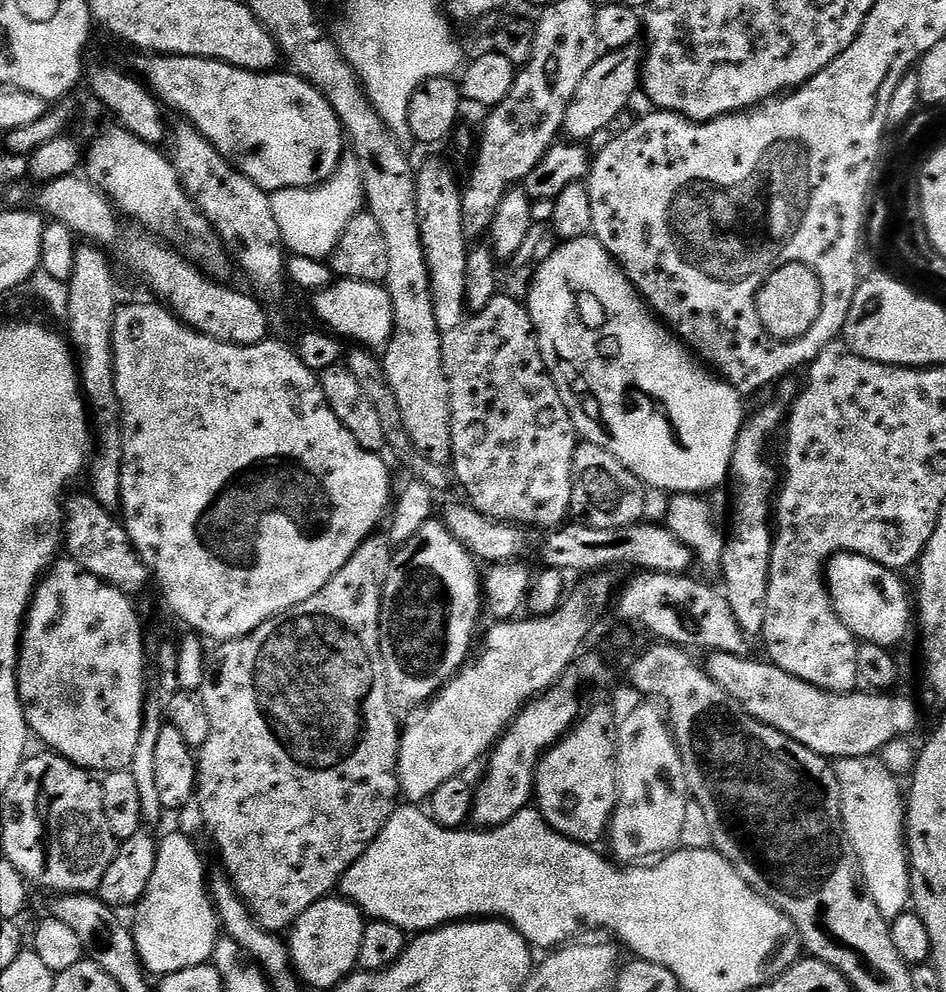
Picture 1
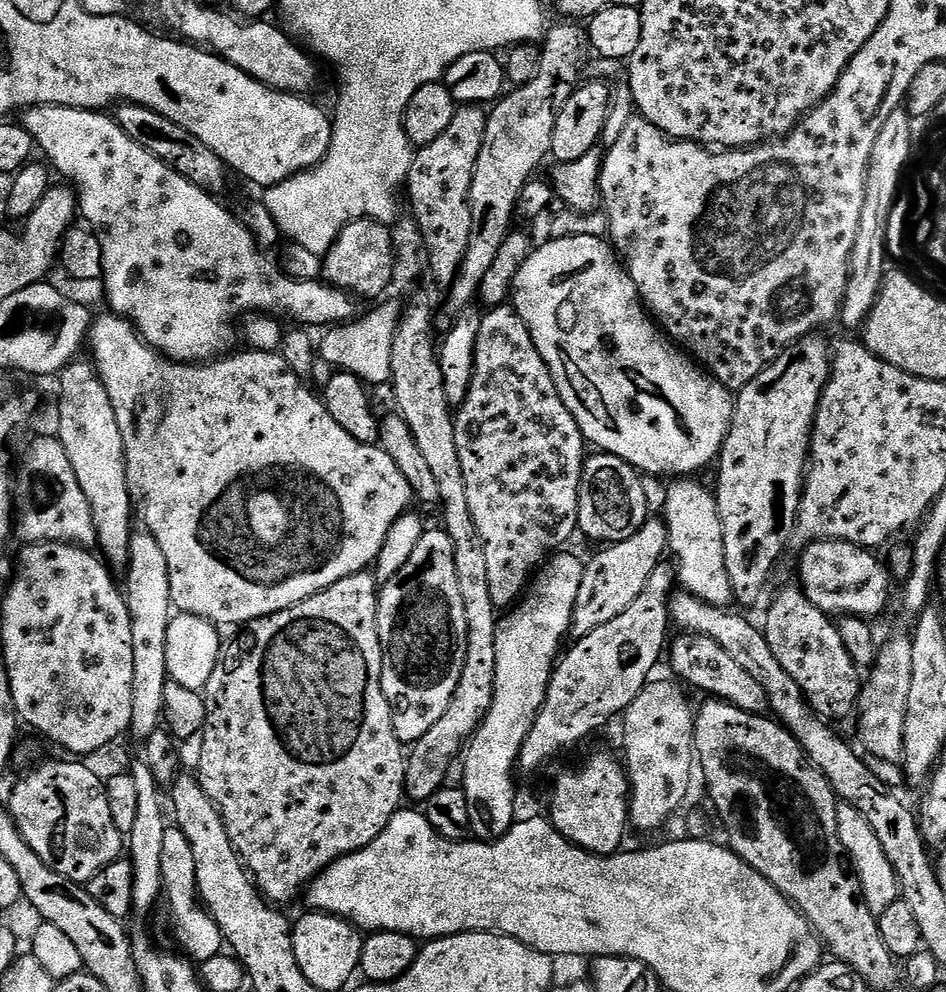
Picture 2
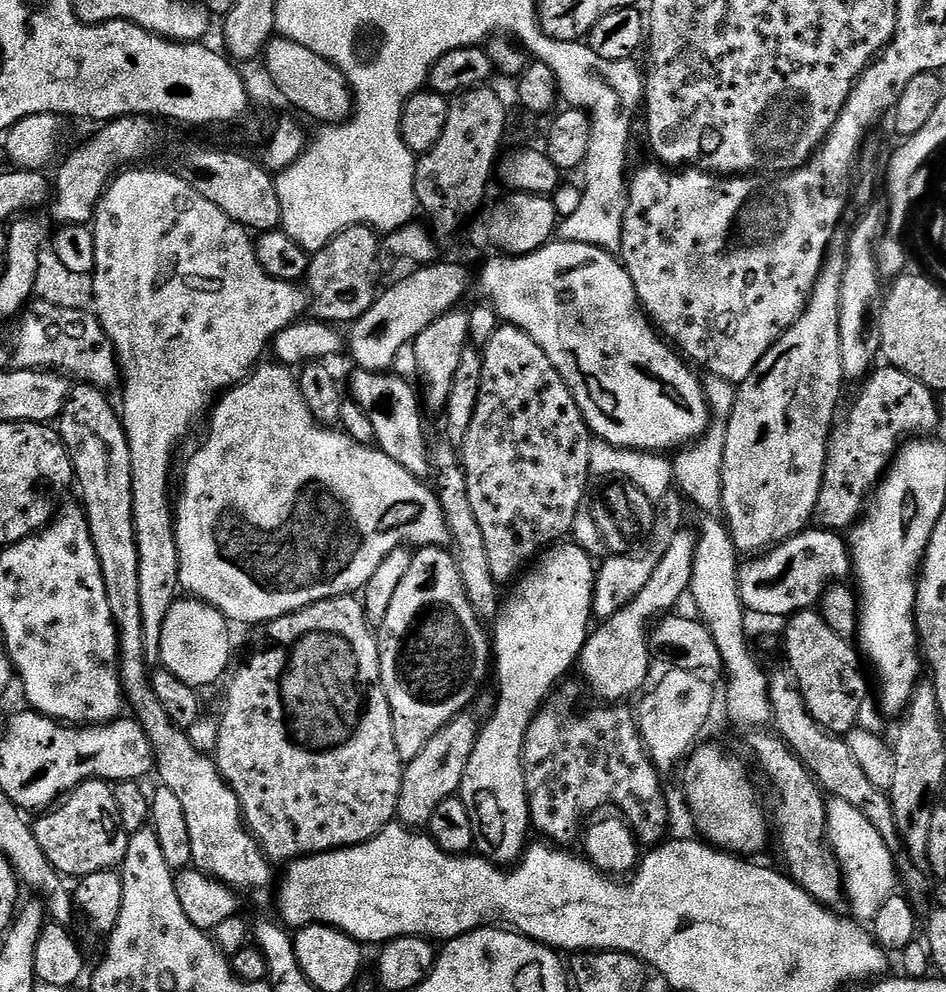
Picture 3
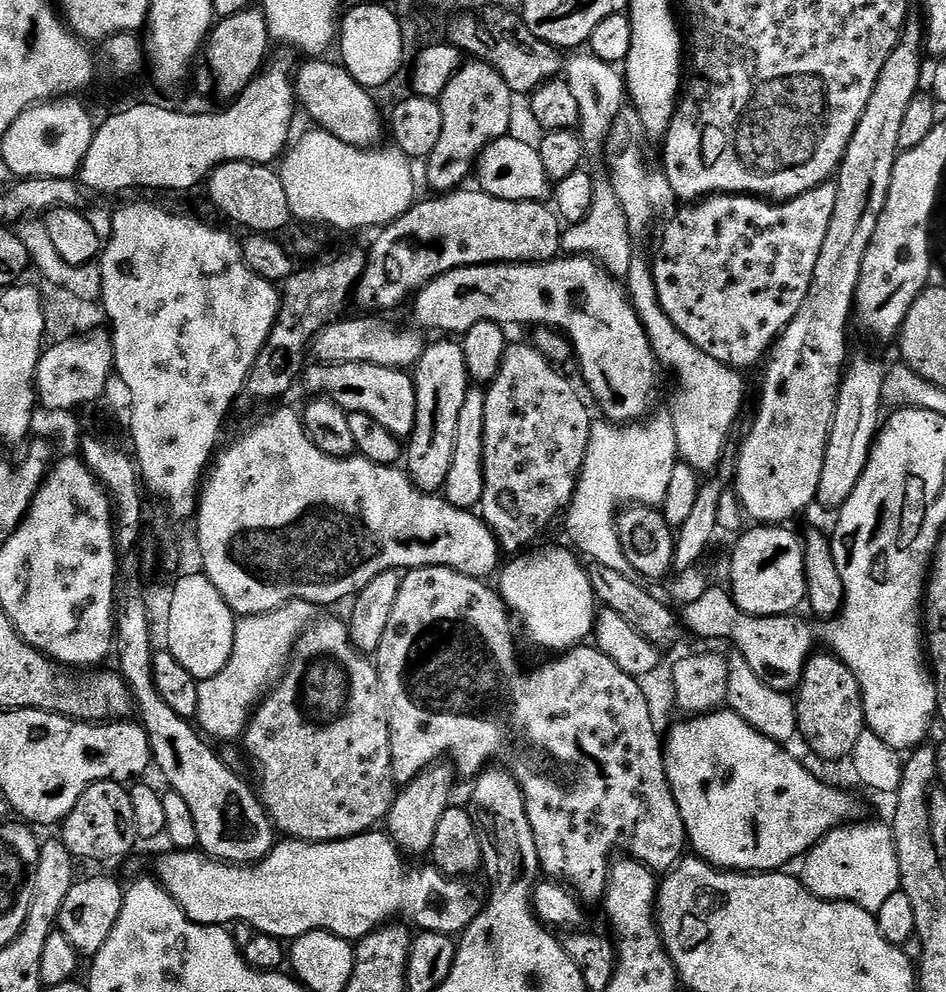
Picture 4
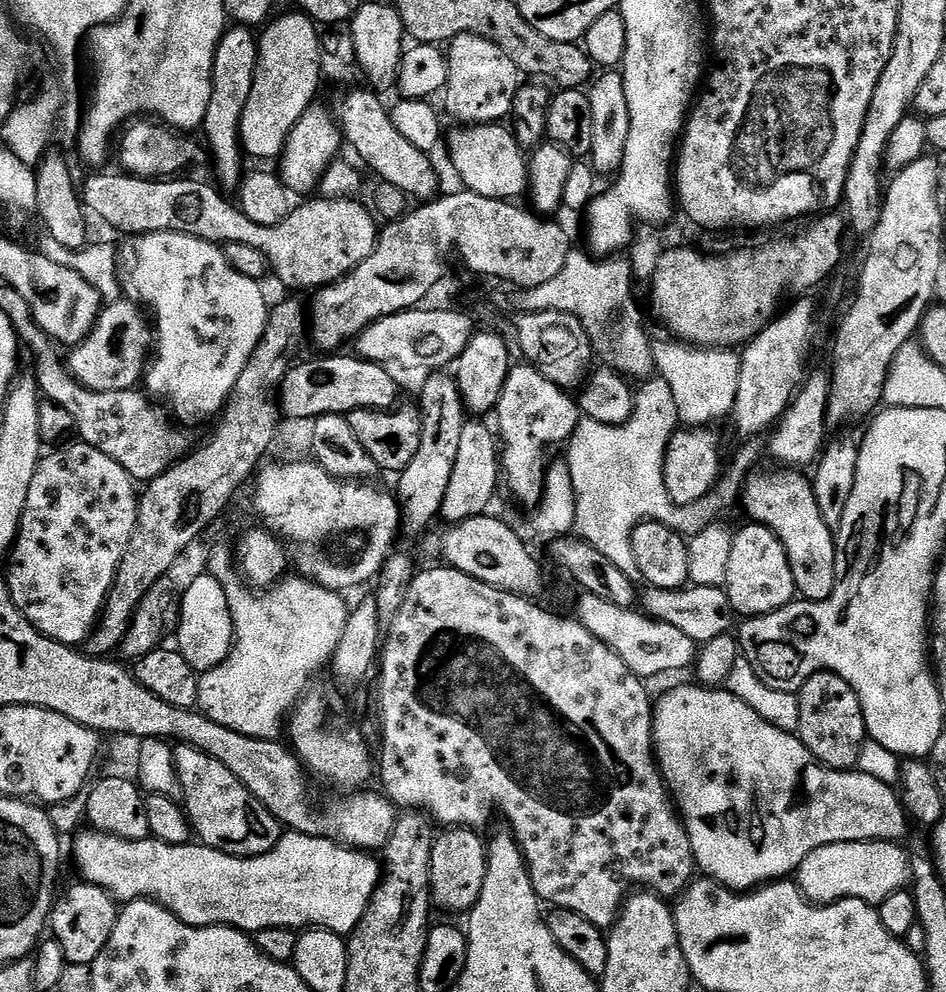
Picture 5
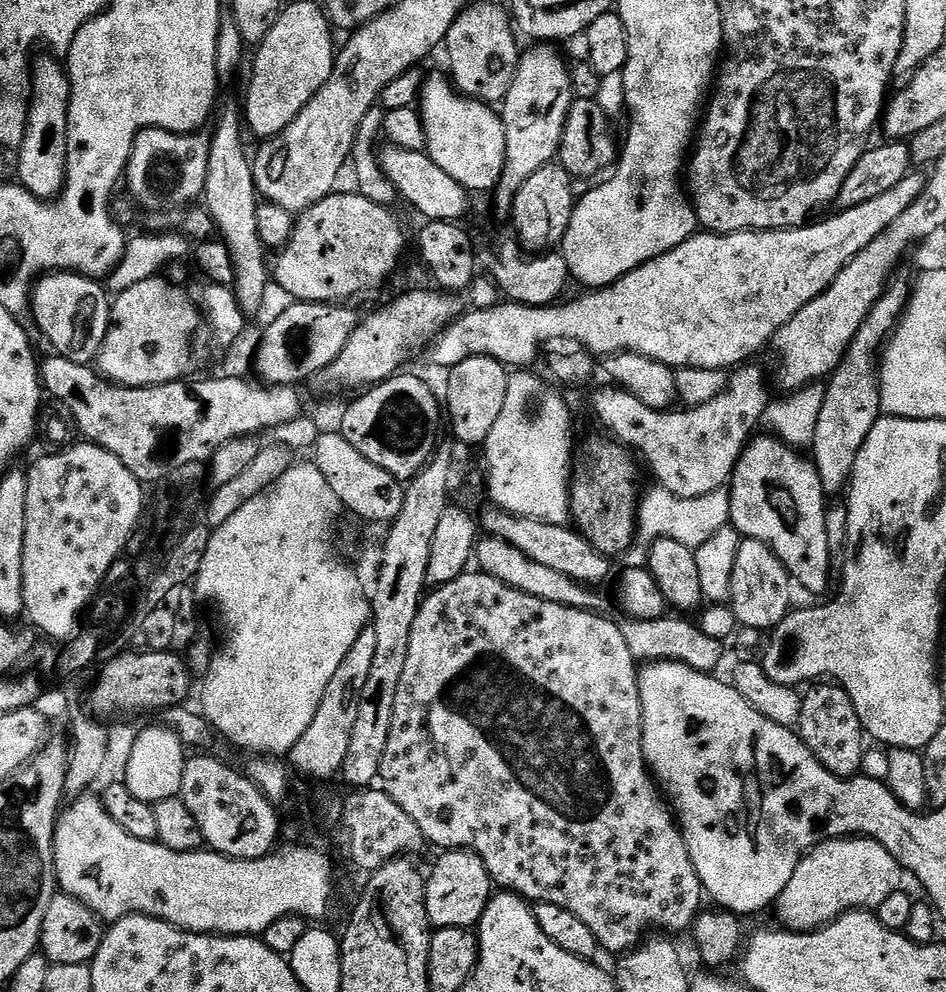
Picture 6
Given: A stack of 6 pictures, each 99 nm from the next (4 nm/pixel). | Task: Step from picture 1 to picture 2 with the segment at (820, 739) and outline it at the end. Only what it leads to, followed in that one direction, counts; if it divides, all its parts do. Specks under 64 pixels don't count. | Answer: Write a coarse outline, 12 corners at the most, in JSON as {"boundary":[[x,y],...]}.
{"boundary":[[714,638],[670,644],[689,689],[738,710],[769,711],[766,690]]}

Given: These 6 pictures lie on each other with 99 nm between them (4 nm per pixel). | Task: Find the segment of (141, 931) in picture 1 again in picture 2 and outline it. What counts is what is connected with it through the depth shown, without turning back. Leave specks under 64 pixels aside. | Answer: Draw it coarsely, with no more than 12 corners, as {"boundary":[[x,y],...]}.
{"boundary":[[166,830],[164,903],[182,950],[200,964],[221,955],[220,927],[199,901],[194,850]]}

